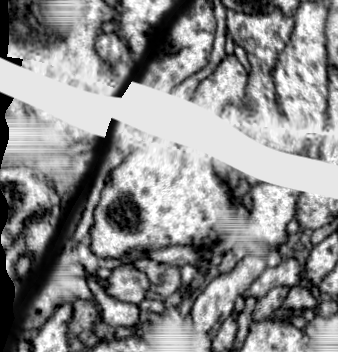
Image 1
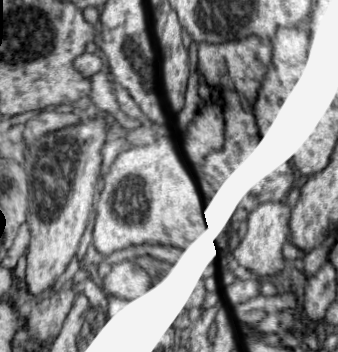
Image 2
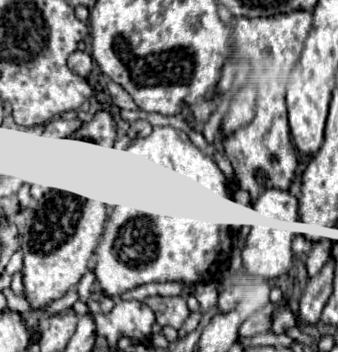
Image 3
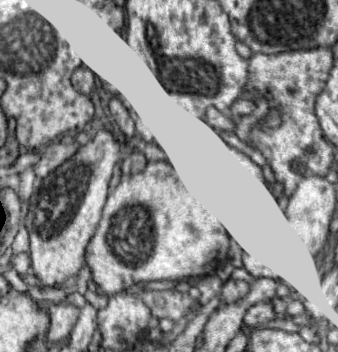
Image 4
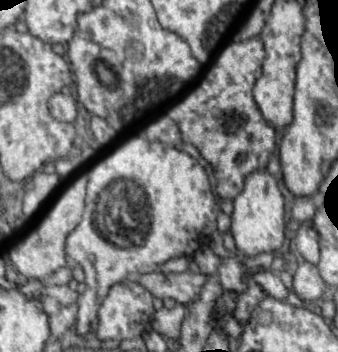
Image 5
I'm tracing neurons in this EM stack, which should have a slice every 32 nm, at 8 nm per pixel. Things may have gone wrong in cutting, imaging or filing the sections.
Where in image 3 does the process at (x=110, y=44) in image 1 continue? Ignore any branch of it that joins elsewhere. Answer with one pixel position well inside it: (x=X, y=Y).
(x=81, y=63)

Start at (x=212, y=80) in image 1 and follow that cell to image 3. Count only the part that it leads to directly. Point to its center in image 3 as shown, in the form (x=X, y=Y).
(x=242, y=110)

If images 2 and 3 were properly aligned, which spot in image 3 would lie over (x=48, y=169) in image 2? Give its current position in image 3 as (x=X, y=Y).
(x=50, y=220)

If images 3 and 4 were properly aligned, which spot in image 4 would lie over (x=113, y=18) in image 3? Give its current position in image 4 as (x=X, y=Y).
(x=146, y=8)

